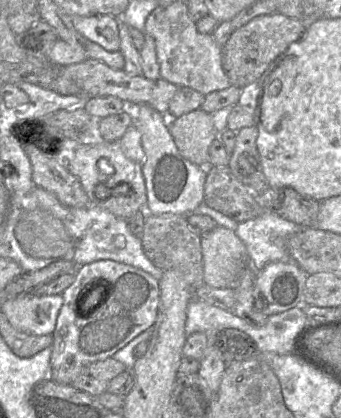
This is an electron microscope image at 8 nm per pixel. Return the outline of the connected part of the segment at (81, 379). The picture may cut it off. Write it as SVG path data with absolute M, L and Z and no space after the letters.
M112 358L92 363L85 367L71 385L92 396L98 397L106 392L112 379L127 370L127 367Z

